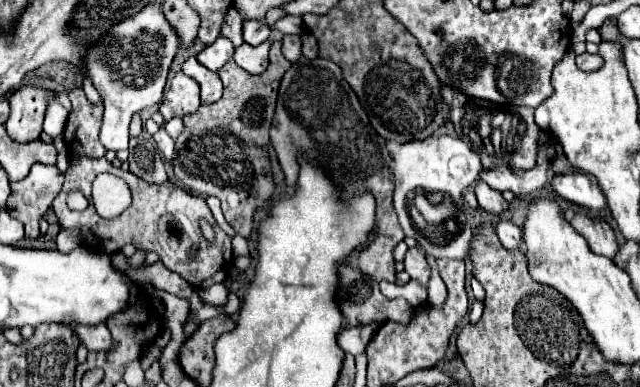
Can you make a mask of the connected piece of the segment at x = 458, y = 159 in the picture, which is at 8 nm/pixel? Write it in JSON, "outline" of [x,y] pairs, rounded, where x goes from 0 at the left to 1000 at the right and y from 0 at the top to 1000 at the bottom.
{"outline":[[[675,349],[663,364],[641,364],[625,375],[625,390],[616,401],[616,478],[619,478],[616,535],[631,602],[653,602],[634,535],[634,509],[644,494],[659,488],[666,499],[694,499],[709,525],[722,525],[722,494],[734,473],[747,468],[750,437],[753,437],[753,421],[747,395],[738,390],[719,354]]]}

